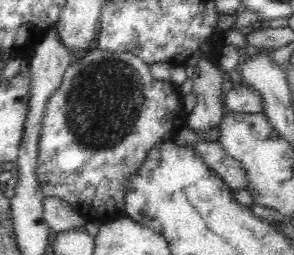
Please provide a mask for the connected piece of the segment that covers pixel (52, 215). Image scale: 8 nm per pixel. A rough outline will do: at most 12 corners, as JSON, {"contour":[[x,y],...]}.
{"contour":[[43,198],[43,217],[54,232],[84,227],[64,199]]}

